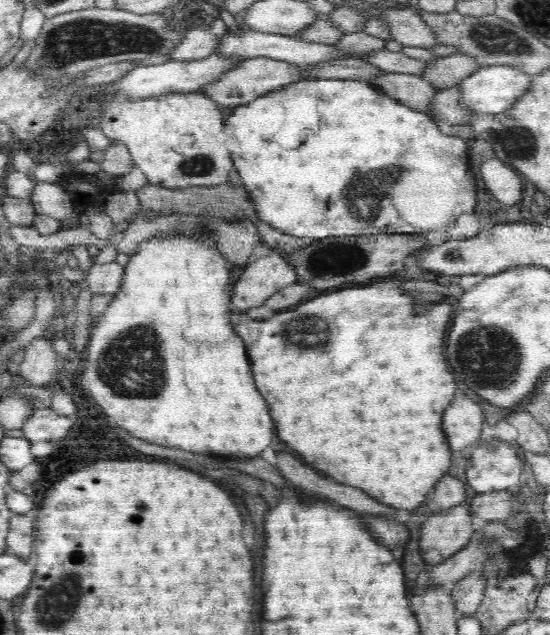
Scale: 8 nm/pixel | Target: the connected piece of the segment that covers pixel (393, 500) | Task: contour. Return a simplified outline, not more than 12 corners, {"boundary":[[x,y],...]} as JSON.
{"boundary":[[400,280],[233,324],[278,438],[412,513],[452,308]]}

